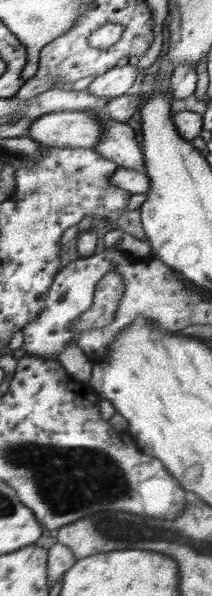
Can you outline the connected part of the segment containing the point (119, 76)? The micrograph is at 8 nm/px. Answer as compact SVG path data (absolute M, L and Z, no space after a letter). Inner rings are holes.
M127 60L123 66L115 65L89 84L89 93L99 97L117 97L125 94L136 80L139 66L135 60Z

